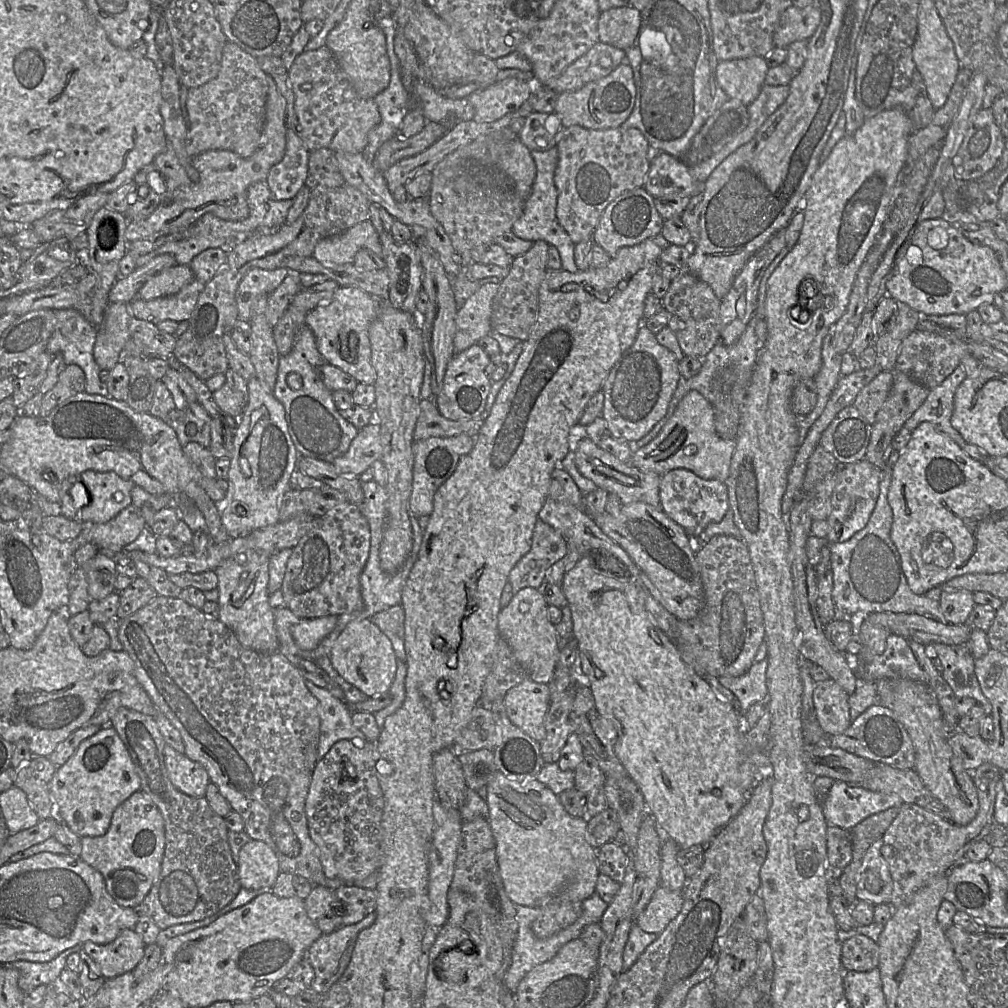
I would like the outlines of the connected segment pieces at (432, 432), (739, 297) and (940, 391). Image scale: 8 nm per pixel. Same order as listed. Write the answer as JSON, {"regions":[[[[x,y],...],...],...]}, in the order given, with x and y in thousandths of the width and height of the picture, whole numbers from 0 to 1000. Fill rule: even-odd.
{"regions":[[[[417,397],[417,409],[411,427],[411,438],[427,434],[449,434],[462,431],[472,434],[480,418],[477,416],[450,418],[440,414],[432,397]]],[[[779,226],[770,230],[738,263],[729,275],[726,284],[719,295],[715,298],[714,314],[714,333],[713,339],[719,343],[729,341],[740,326],[741,321],[751,306],[751,294],[755,276],[770,256],[770,254],[780,245]]],[[[950,362],[936,379],[923,386],[918,398],[898,419],[894,427],[905,429],[915,419],[923,419],[932,430],[941,434],[952,443],[956,443],[959,439],[944,424],[943,413],[947,389],[957,374],[956,365]]]]}

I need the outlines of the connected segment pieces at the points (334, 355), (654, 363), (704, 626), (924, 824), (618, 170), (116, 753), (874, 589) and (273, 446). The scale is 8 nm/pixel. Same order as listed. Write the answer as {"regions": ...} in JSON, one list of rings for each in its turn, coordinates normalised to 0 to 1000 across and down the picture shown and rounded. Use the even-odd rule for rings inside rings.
{"regions":[[[[337,284],[327,298],[307,309],[303,315],[323,358],[350,373],[355,380],[371,382],[374,376],[368,359],[366,324],[376,311],[377,301],[376,297],[356,285]]],[[[638,320],[628,342],[610,360],[597,382],[597,413],[606,433],[630,442],[661,412],[676,377],[673,360],[669,351],[655,342]]],[[[712,531],[699,539],[690,548],[699,595],[692,610],[684,615],[674,615],[672,632],[668,638],[673,644],[677,655],[695,672],[706,670],[735,671],[747,660],[753,641],[759,634],[759,621],[754,602],[747,560],[738,536],[726,532]]],[[[983,757],[973,758],[967,763],[965,776],[970,790],[970,806],[957,819],[951,819],[909,798],[895,797],[892,807],[876,827],[877,837],[888,841],[886,851],[879,853],[886,874],[883,896],[887,900],[900,897],[905,889],[930,868],[939,866],[948,856],[957,852],[962,840],[982,826],[986,815],[988,777],[993,764]]],[[[568,124],[561,127],[557,131],[557,137],[553,141],[554,149],[554,162],[550,172],[550,182],[553,188],[553,204],[552,204],[552,215],[555,222],[565,234],[569,242],[572,242],[578,238],[588,236],[588,230],[592,224],[592,221],[599,210],[600,206],[604,201],[606,201],[610,196],[612,196],[617,191],[628,188],[631,187],[639,186],[641,181],[641,176],[645,167],[645,161],[642,157],[642,150],[644,147],[644,142],[637,131],[632,127],[619,128],[617,126],[604,127],[604,128],[583,128],[574,124]]],[[[102,720],[95,728],[81,735],[72,749],[57,761],[49,785],[55,798],[55,809],[78,830],[103,828],[110,815],[113,804],[140,781],[130,751],[114,722]]],[[[886,445],[881,454],[880,464],[875,466],[872,491],[857,524],[849,528],[842,536],[834,539],[821,539],[819,534],[804,531],[800,538],[800,549],[805,562],[811,560],[813,547],[822,542],[823,563],[826,567],[825,594],[831,609],[845,610],[851,606],[857,608],[887,607],[912,609],[931,616],[934,615],[933,598],[919,590],[910,590],[902,582],[896,567],[893,550],[883,533],[886,509],[880,496],[885,466],[892,448]]],[[[254,373],[246,378],[245,383],[245,401],[231,433],[231,448],[224,475],[225,488],[222,498],[218,500],[219,517],[228,534],[277,518],[279,496],[289,484],[289,472],[298,454],[286,427],[281,401]],[[236,498],[244,500],[244,511],[235,510]]]]}

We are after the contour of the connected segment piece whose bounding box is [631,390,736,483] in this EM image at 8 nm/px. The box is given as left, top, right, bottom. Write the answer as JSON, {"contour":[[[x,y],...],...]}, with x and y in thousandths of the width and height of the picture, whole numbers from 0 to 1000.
{"contour":[[[686,387],[673,400],[652,434],[642,441],[629,445],[626,460],[638,468],[649,468],[655,472],[669,465],[682,465],[696,475],[719,479],[729,443],[730,437],[718,437],[710,430],[704,399],[692,388]]]}

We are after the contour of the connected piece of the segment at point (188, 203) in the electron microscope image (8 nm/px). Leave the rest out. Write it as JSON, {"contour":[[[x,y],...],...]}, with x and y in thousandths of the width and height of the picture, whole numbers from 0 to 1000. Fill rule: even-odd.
{"contour":[[[267,74],[264,77],[266,83],[264,115],[254,150],[246,157],[240,157],[227,149],[207,149],[192,155],[190,164],[197,171],[197,180],[175,188],[171,198],[157,203],[146,216],[127,218],[124,230],[127,242],[163,227],[188,226],[204,211],[227,219],[246,215],[246,186],[253,181],[263,180],[268,168],[280,160],[284,150],[283,100],[272,78]]]}

